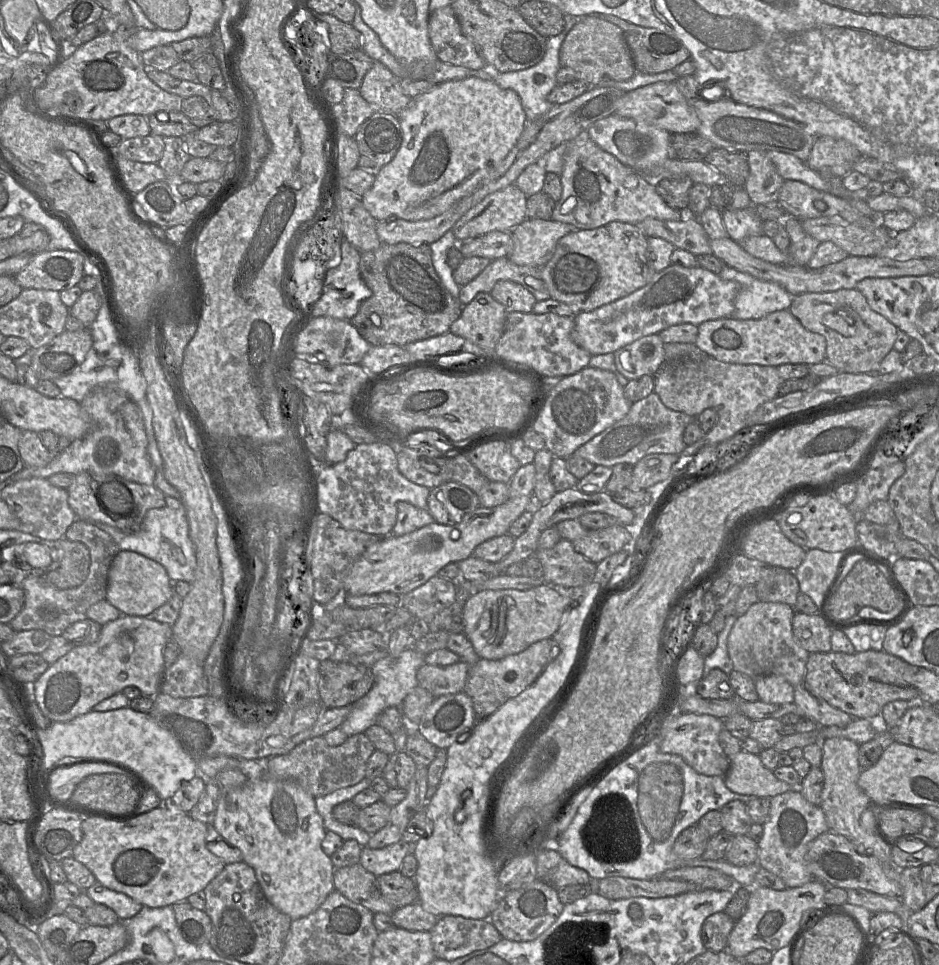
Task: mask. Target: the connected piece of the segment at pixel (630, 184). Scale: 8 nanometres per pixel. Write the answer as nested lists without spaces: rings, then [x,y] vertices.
[[[587,131],[568,143],[560,179],[563,192],[561,199],[555,204],[552,219],[570,224],[575,229],[594,229],[613,221],[639,225],[646,218],[681,220],[680,210],[673,209],[667,205],[658,194],[656,185],[647,182],[638,171],[623,164],[615,156],[600,148],[591,140]]]

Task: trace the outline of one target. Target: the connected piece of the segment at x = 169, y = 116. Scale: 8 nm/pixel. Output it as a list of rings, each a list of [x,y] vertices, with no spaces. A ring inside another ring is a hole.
[[[159,111],[149,115],[148,125],[152,135],[161,137],[187,136],[200,129],[180,111]]]

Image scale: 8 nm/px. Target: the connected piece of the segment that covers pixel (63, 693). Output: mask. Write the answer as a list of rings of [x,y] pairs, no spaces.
[[[121,615],[102,626],[96,642],[74,646],[40,675],[33,683],[39,708],[51,721],[66,722],[127,686],[135,686],[142,695],[154,697],[160,692],[165,671],[164,648],[171,638],[172,626],[167,623],[150,616]]]

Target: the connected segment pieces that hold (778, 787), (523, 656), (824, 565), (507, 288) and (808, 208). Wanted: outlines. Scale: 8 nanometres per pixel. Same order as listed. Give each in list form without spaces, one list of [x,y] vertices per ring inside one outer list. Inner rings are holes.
[[[741,750],[729,759],[729,769],[724,776],[726,787],[734,793],[771,798],[793,789],[791,785],[776,778],[773,772],[767,769],[758,755]]]
[[[550,637],[531,644],[522,652],[499,660],[479,658],[471,667],[463,689],[471,697],[477,717],[486,718],[507,700],[516,697],[534,683],[543,668],[552,660],[552,649],[556,652],[555,642]]]
[[[809,549],[804,561],[794,571],[800,591],[808,595],[817,607],[834,577],[840,556],[841,552]]]
[[[499,280],[490,292],[491,296],[502,304],[507,313],[533,311],[537,302],[535,296],[519,283],[510,280]]]
[[[784,181],[778,195],[779,205],[788,216],[805,220],[822,216],[822,211],[815,208],[815,201],[820,199],[821,191],[807,184],[795,181]]]

